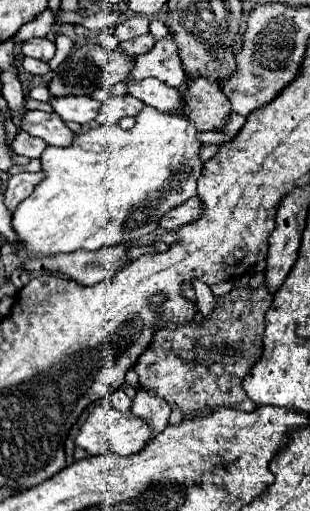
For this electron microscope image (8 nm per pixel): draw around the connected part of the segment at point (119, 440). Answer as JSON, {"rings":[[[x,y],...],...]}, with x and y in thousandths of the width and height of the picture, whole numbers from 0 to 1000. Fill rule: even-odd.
{"rings":[[[323,789],[290,808],[277,828],[265,832],[258,851],[245,855],[245,871],[277,879],[290,890],[316,890],[316,886],[335,886],[335,883],[368,883],[374,890],[413,894],[413,890],[432,890],[452,879],[465,879],[465,871],[484,863],[484,855],[490,855],[490,840],[458,816],[439,816],[419,804],[406,804],[406,808],[374,804],[355,789]]]}

